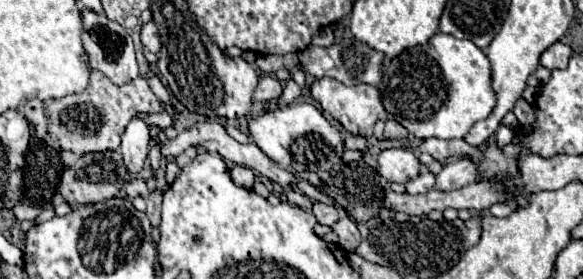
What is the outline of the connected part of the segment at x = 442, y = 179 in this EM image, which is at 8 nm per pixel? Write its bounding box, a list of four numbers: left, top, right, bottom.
[434,159,476,191]

